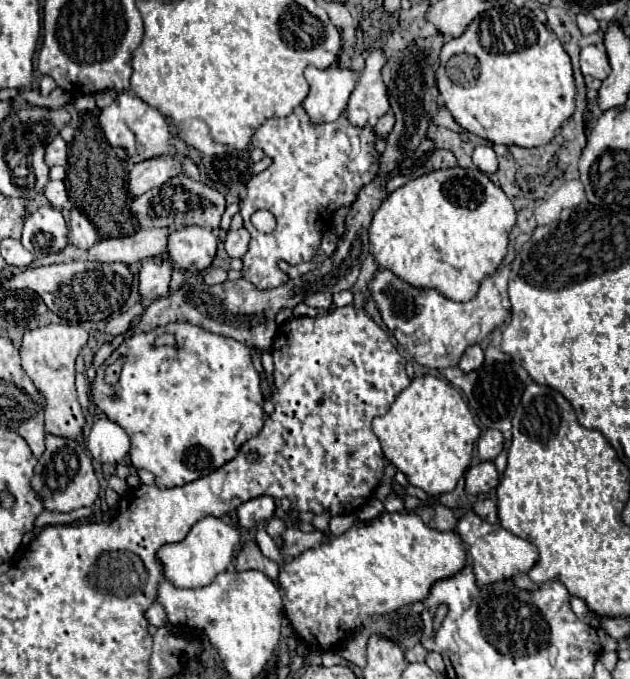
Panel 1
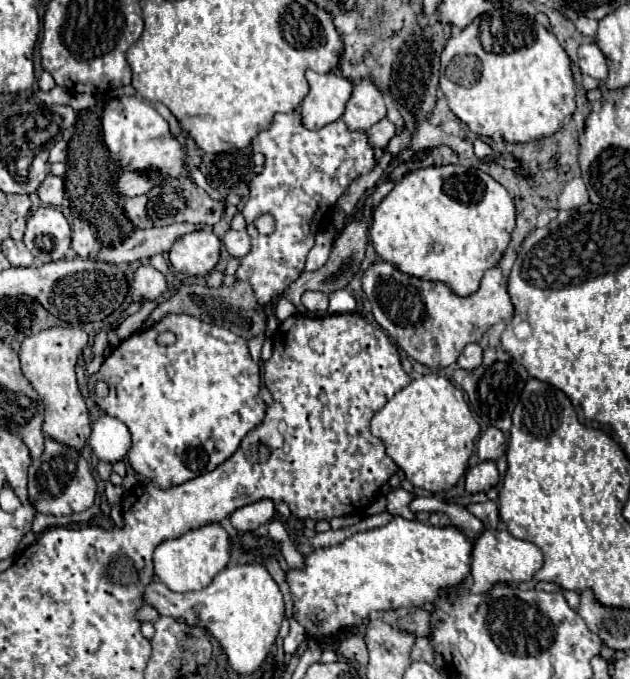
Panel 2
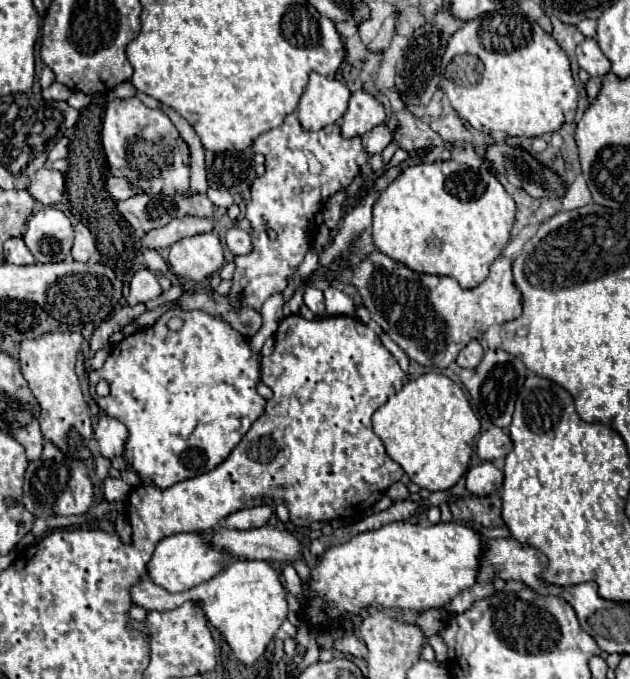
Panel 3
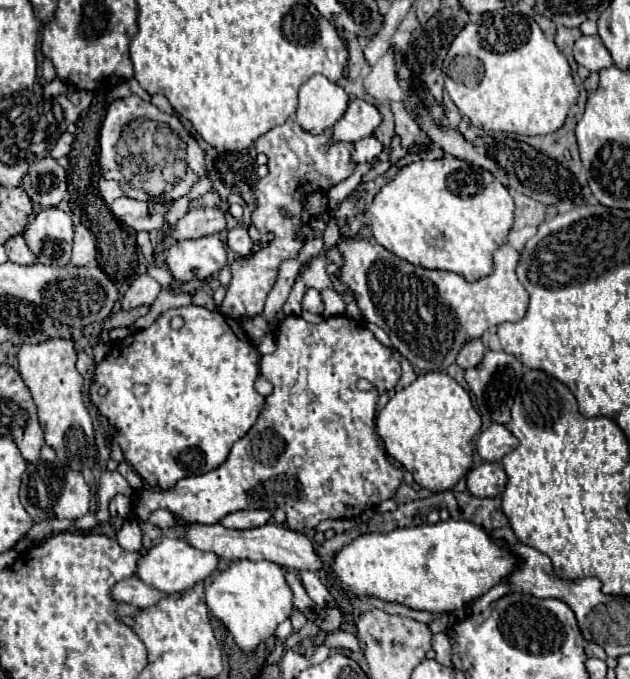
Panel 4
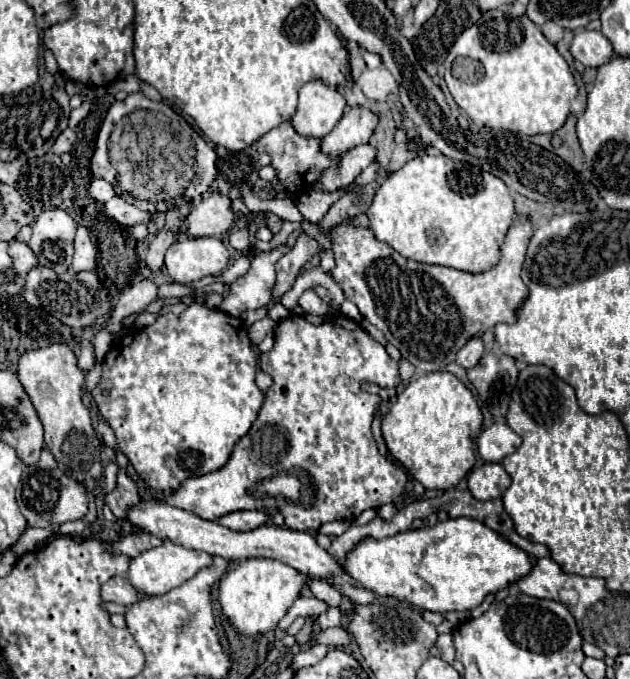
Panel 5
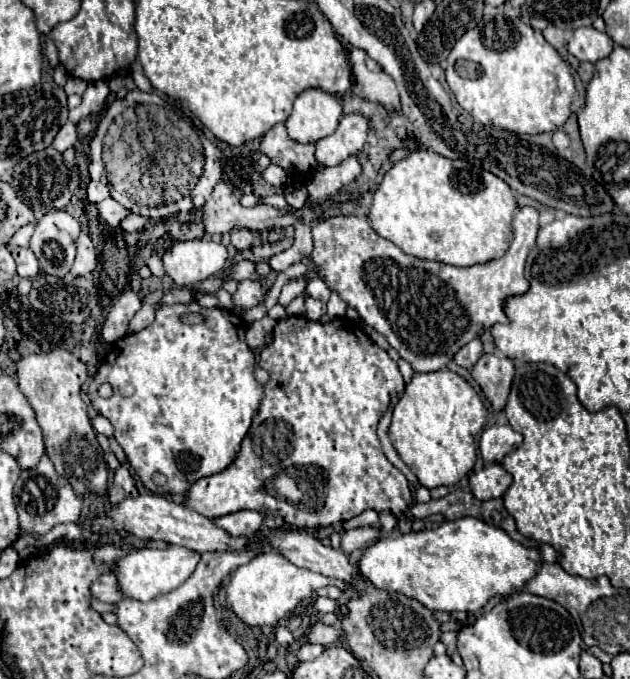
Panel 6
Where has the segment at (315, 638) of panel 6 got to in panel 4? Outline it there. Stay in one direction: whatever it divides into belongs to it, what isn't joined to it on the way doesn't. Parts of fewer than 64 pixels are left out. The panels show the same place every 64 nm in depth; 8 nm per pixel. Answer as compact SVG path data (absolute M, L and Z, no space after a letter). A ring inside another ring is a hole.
M334 630L334 632L328 632L326 638L324 638L324 644L328 648L348 648L352 652L360 650L360 644L356 640L354 634L350 632L344 632L344 630Z

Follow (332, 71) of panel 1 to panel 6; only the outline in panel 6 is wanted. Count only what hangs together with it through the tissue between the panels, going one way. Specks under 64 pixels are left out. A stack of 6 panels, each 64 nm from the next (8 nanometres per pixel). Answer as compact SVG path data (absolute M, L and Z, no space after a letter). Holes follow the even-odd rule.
M310 88L296 98L294 110L284 124L290 140L296 140L300 144L314 144L336 130L340 116L340 98L318 88Z

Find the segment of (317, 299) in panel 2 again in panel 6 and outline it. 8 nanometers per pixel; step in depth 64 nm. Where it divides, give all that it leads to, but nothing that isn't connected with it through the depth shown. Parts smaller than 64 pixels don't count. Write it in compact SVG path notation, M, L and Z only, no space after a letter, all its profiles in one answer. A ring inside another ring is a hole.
M306 300L306 318L308 320L322 320L326 316L326 304L320 300Z

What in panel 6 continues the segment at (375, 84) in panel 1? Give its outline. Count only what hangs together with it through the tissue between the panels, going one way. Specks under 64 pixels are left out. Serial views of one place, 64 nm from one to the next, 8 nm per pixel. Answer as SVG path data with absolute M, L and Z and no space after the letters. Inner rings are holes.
M360 114L342 116L334 134L316 142L316 160L320 166L338 166L348 156L362 150L370 122Z

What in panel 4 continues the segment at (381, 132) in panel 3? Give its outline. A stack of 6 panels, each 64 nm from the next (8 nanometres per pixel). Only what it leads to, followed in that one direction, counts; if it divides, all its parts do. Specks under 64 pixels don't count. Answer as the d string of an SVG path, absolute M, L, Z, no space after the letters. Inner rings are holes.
M368 136L360 142L354 144L354 152L352 152L352 164L364 164L364 162L372 162L378 158L378 154L382 152L382 144L374 138Z

